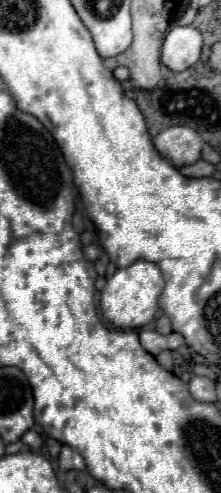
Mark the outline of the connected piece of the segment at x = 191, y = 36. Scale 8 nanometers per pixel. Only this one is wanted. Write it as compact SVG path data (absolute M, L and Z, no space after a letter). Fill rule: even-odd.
M173 26L167 32L161 48L161 62L173 72L187 70L199 60L201 48L203 48L203 36L197 28Z

